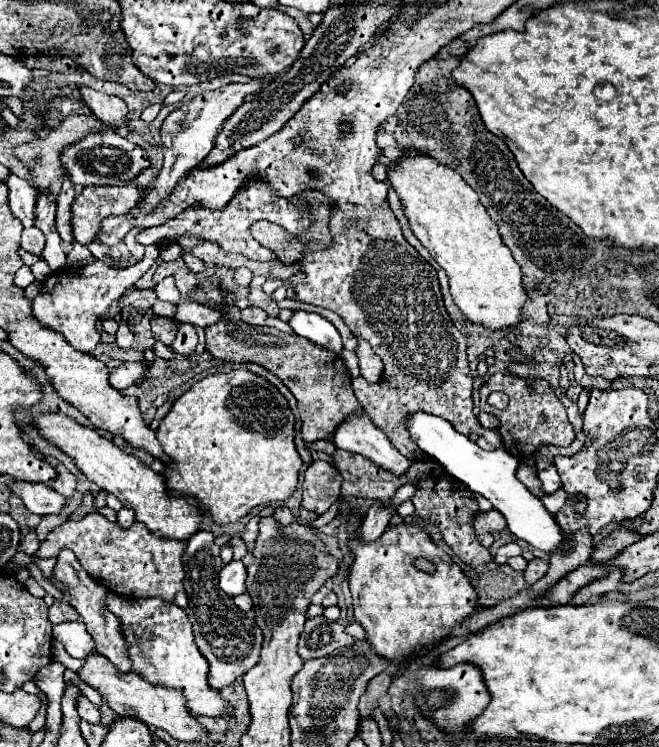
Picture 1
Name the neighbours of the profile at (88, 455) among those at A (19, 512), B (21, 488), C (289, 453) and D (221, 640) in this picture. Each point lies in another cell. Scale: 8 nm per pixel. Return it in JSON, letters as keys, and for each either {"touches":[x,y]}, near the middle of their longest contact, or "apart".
{"A":"apart","B":"apart","C":{"touches":[172,494]},"D":{"touches":[192,535]}}

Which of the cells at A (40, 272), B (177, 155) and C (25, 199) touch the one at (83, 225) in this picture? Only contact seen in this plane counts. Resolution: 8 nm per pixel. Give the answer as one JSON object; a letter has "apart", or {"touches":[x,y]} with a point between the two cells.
{"A":"apart","B":{"touches":[141,200]},"C":"apart"}

